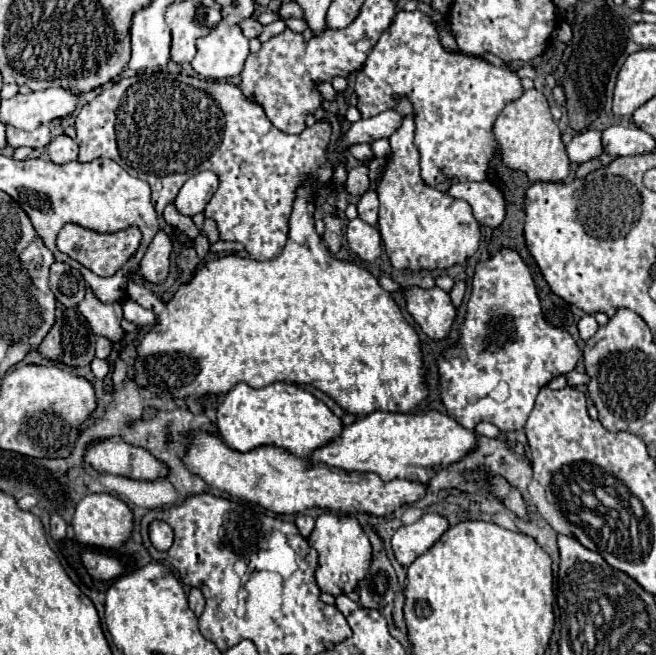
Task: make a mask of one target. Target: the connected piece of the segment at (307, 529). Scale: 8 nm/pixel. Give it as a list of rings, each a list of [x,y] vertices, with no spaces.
[[[297,516],[297,520],[295,520],[295,524],[297,524],[297,528],[299,528],[299,532],[301,532],[301,536],[303,536],[303,538],[307,538],[307,536],[311,534],[311,530],[313,530],[313,526],[315,526],[315,520],[313,520],[311,516]]]

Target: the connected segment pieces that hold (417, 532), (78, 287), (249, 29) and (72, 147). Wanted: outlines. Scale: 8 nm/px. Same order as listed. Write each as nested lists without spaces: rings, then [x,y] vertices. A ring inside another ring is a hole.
[[[437,512],[425,514],[415,524],[401,526],[391,540],[395,558],[403,566],[409,566],[417,556],[425,554],[447,528],[449,528],[449,520]]]
[[[65,262],[51,264],[49,286],[51,286],[55,298],[61,304],[65,304],[67,308],[75,308],[85,298],[85,290],[87,290],[87,282],[81,276],[81,272],[67,266]]]
[[[247,18],[247,20],[241,22],[241,30],[243,30],[243,34],[247,38],[255,38],[255,36],[259,36],[263,32],[263,24],[259,20],[255,20],[255,18]]]
[[[61,134],[49,142],[47,152],[55,164],[67,164],[67,162],[77,160],[79,150],[77,150],[77,142],[73,138],[69,138],[67,134]]]

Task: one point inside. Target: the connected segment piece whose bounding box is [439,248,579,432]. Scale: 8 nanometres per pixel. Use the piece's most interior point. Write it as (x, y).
(504, 339)

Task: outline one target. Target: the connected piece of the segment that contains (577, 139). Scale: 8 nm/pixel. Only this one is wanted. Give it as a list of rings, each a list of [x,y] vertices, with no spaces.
[[[585,130],[575,134],[567,144],[567,156],[571,162],[587,162],[591,158],[597,158],[599,154],[603,154],[603,146],[601,146],[601,132],[597,130]]]

